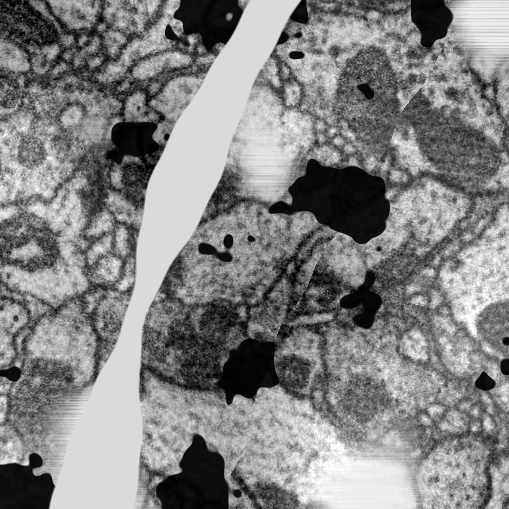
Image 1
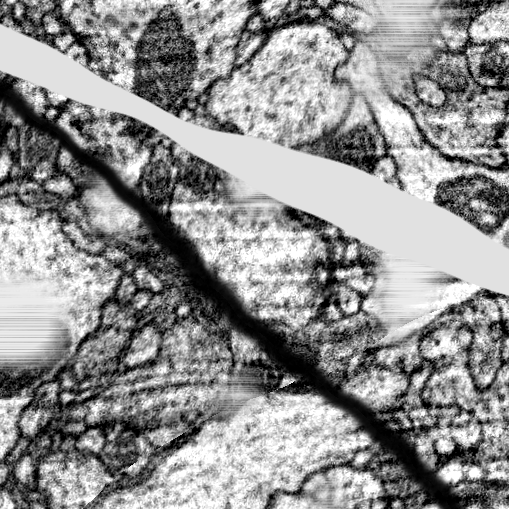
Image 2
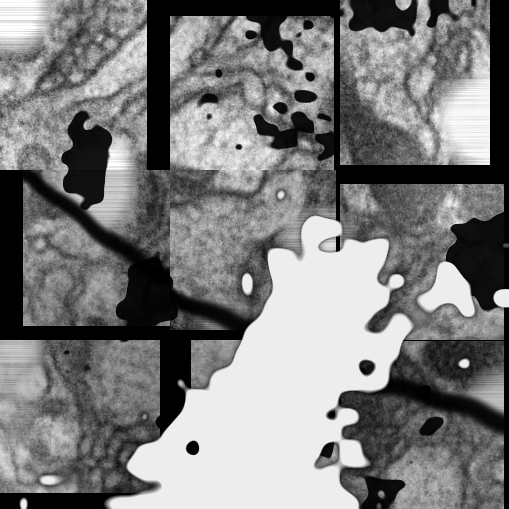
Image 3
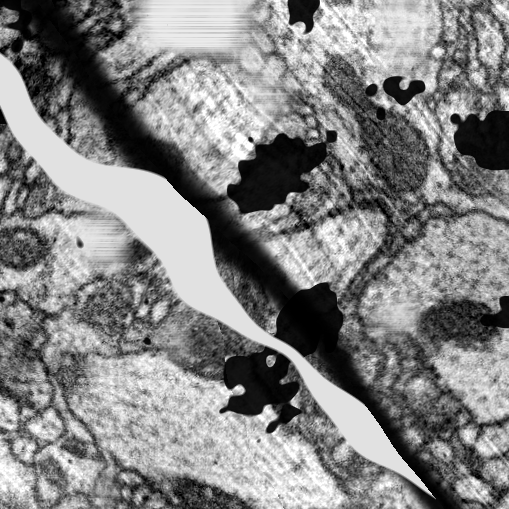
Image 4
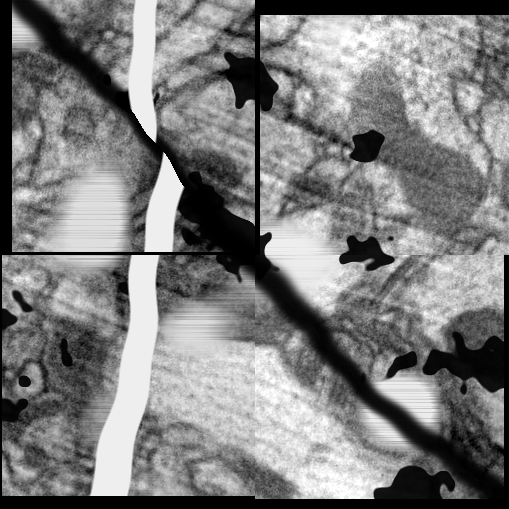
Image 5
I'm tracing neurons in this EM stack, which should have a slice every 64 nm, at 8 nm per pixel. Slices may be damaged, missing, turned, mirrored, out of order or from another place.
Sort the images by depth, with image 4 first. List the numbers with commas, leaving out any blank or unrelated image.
4, 3, 5, 1, 2

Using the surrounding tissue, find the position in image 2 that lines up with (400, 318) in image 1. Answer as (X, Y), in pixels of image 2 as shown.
(165, 314)

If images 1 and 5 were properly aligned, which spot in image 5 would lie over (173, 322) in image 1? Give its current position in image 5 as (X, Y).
(209, 274)

